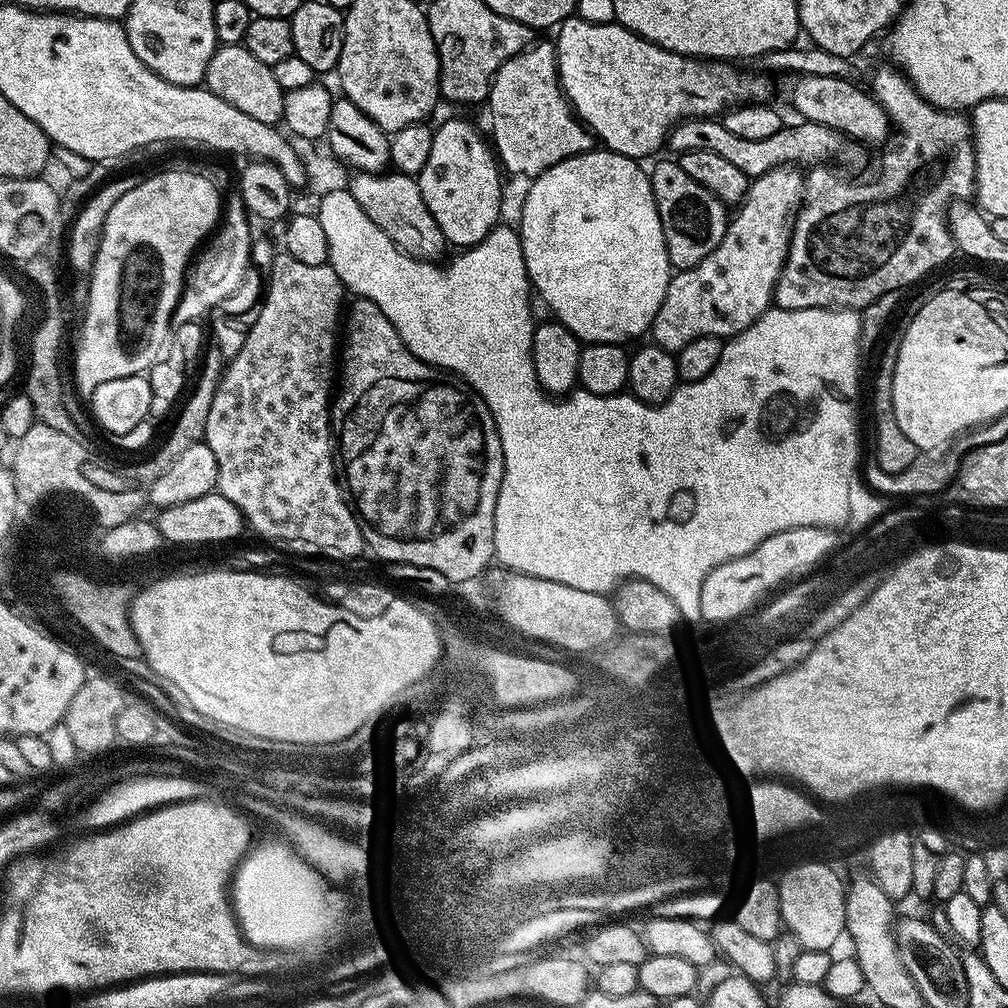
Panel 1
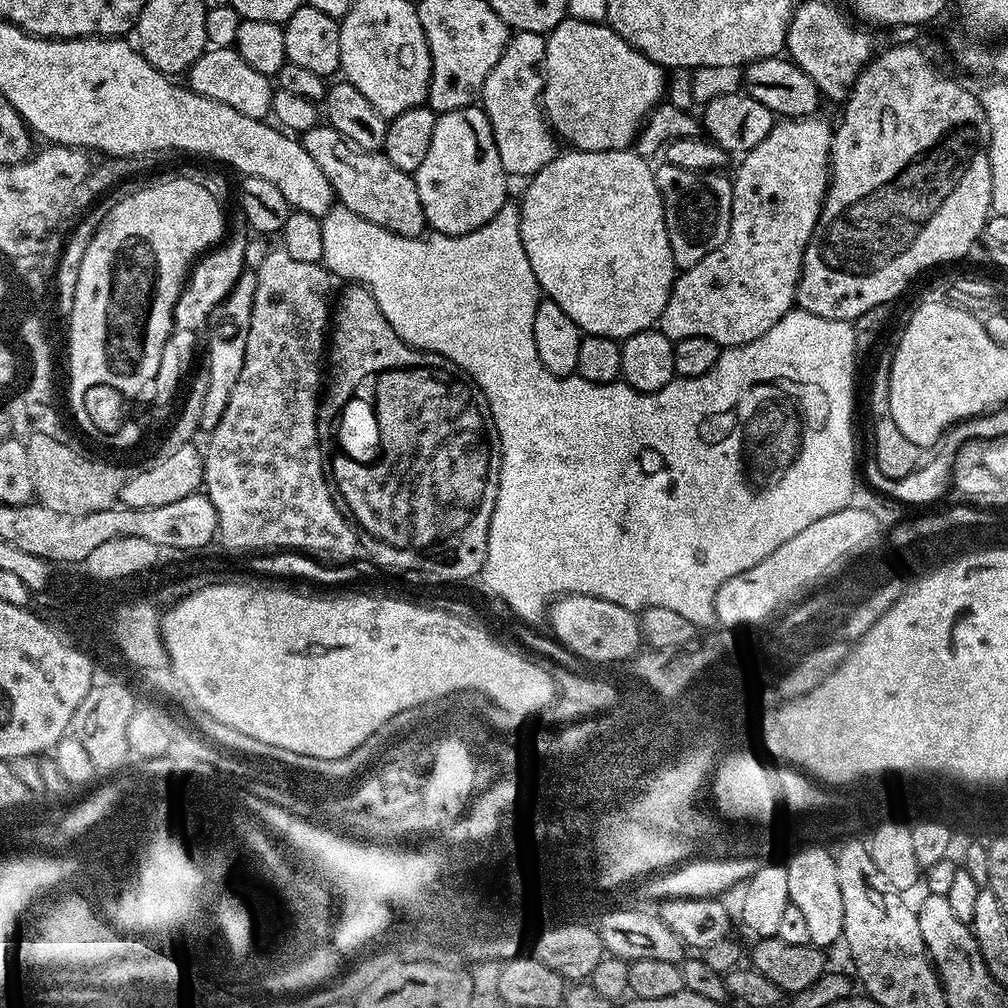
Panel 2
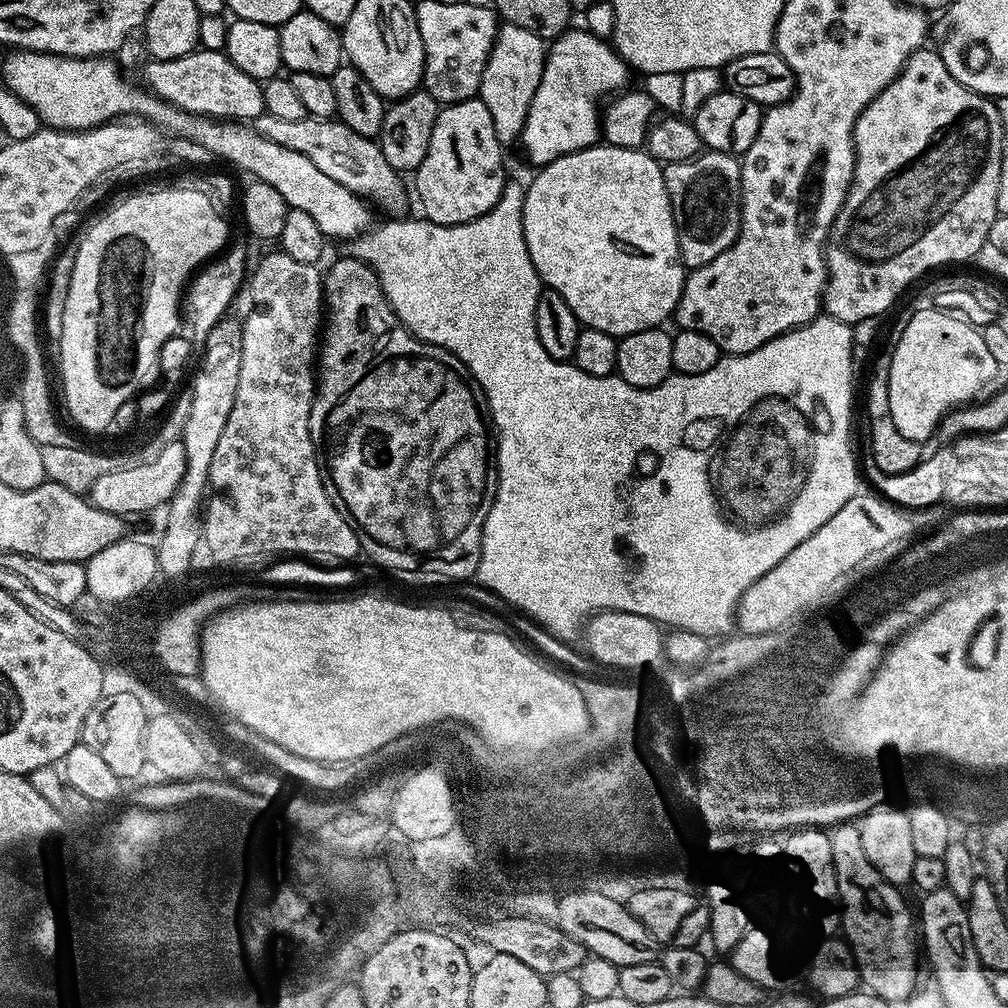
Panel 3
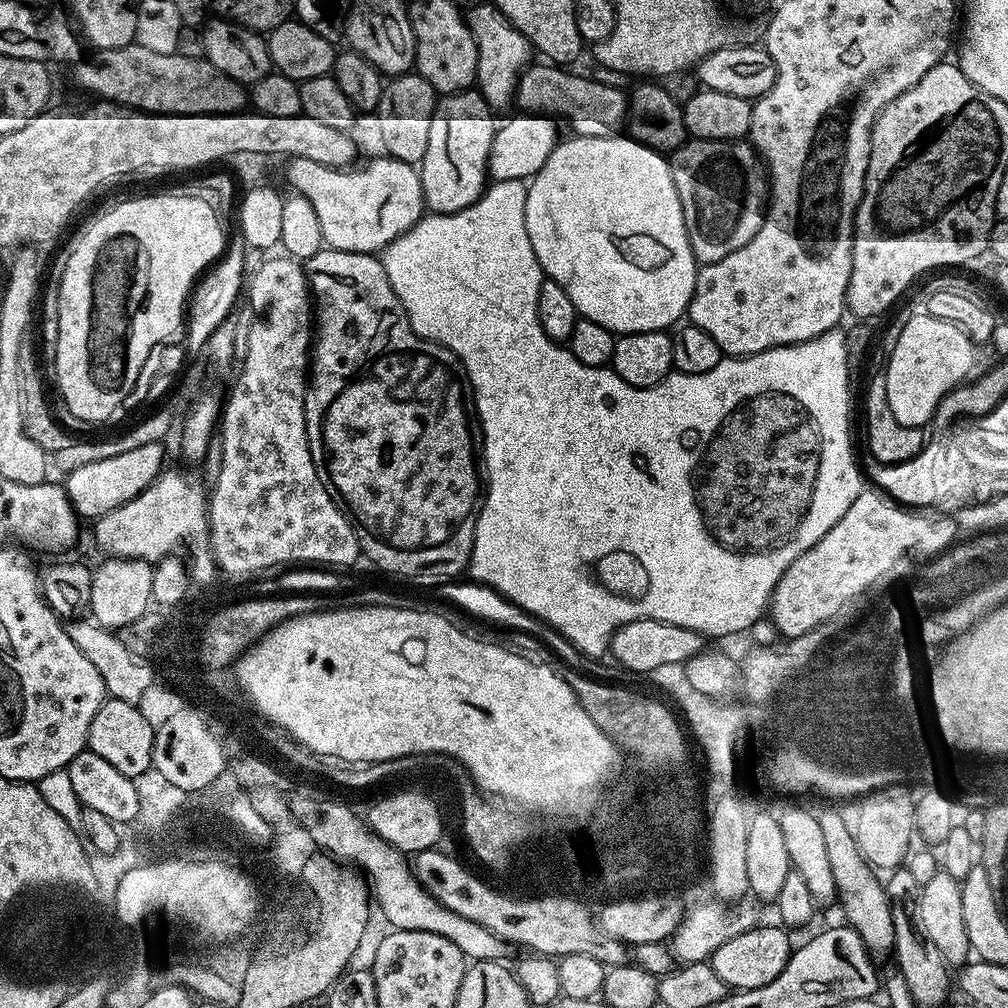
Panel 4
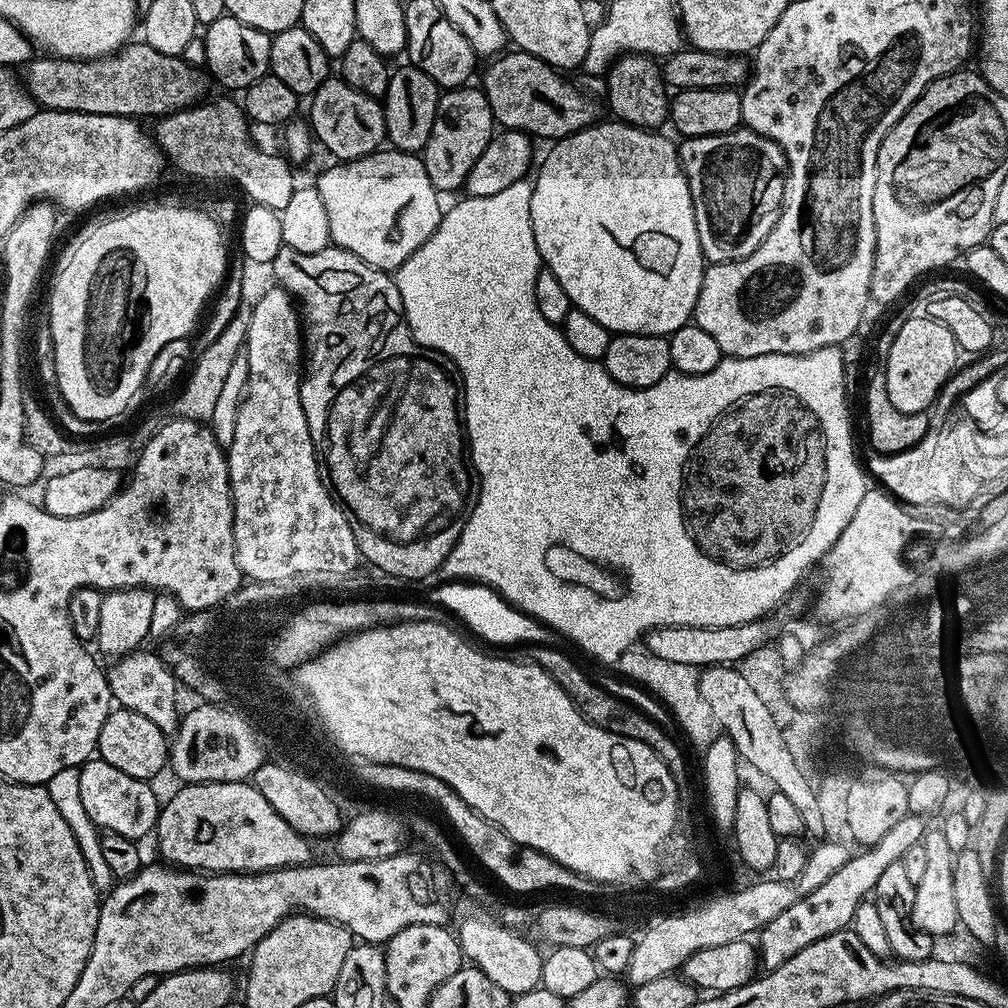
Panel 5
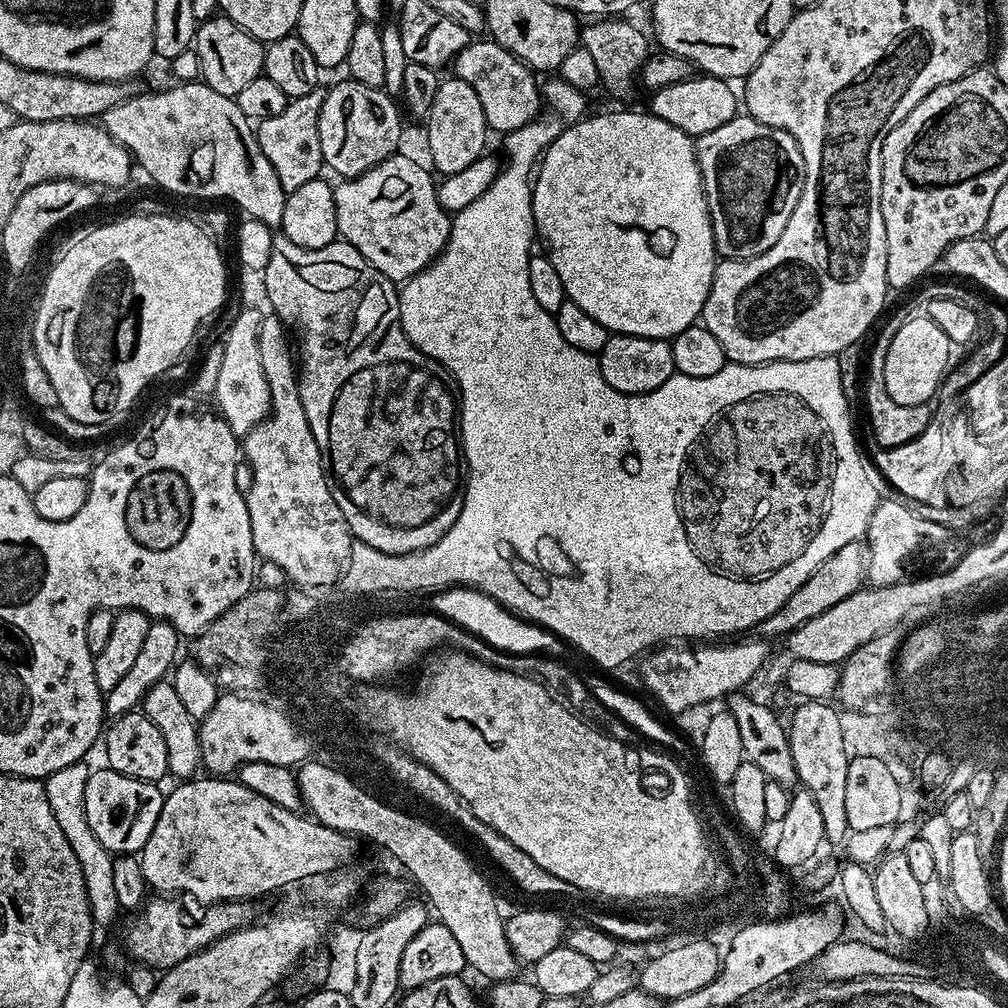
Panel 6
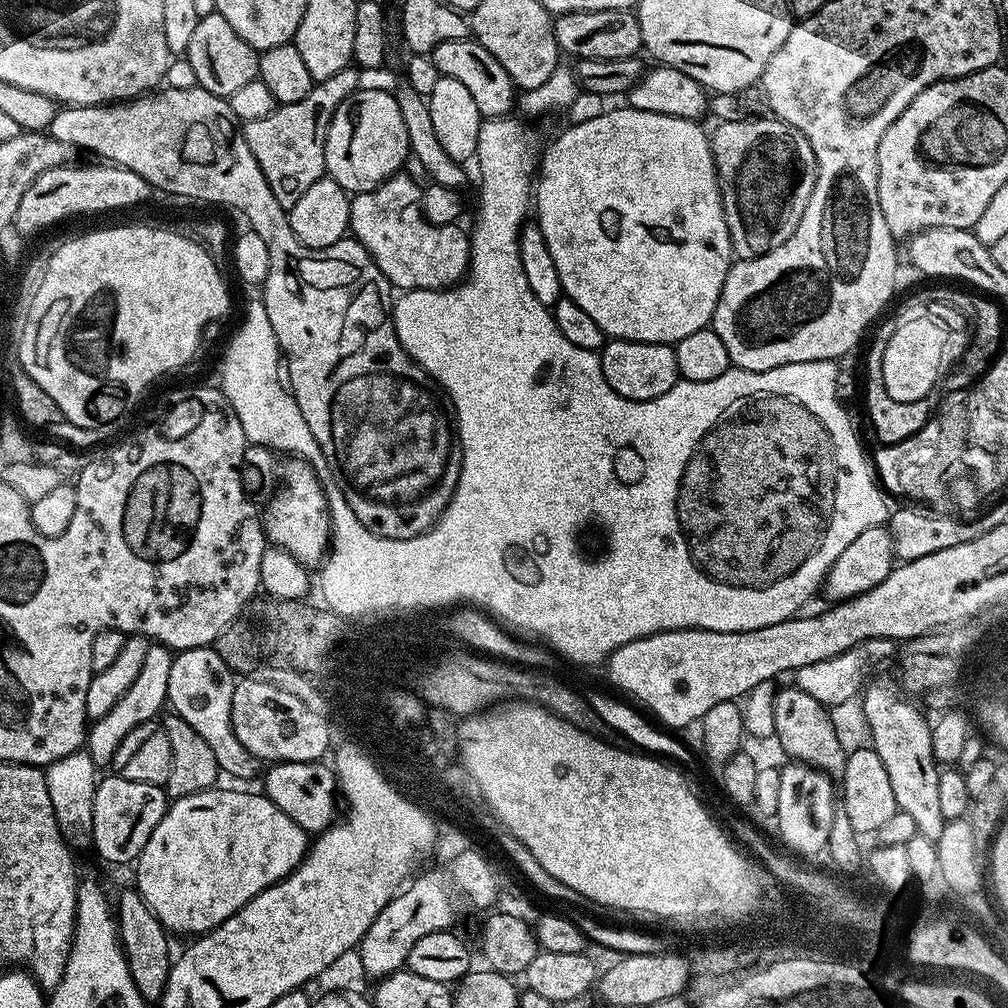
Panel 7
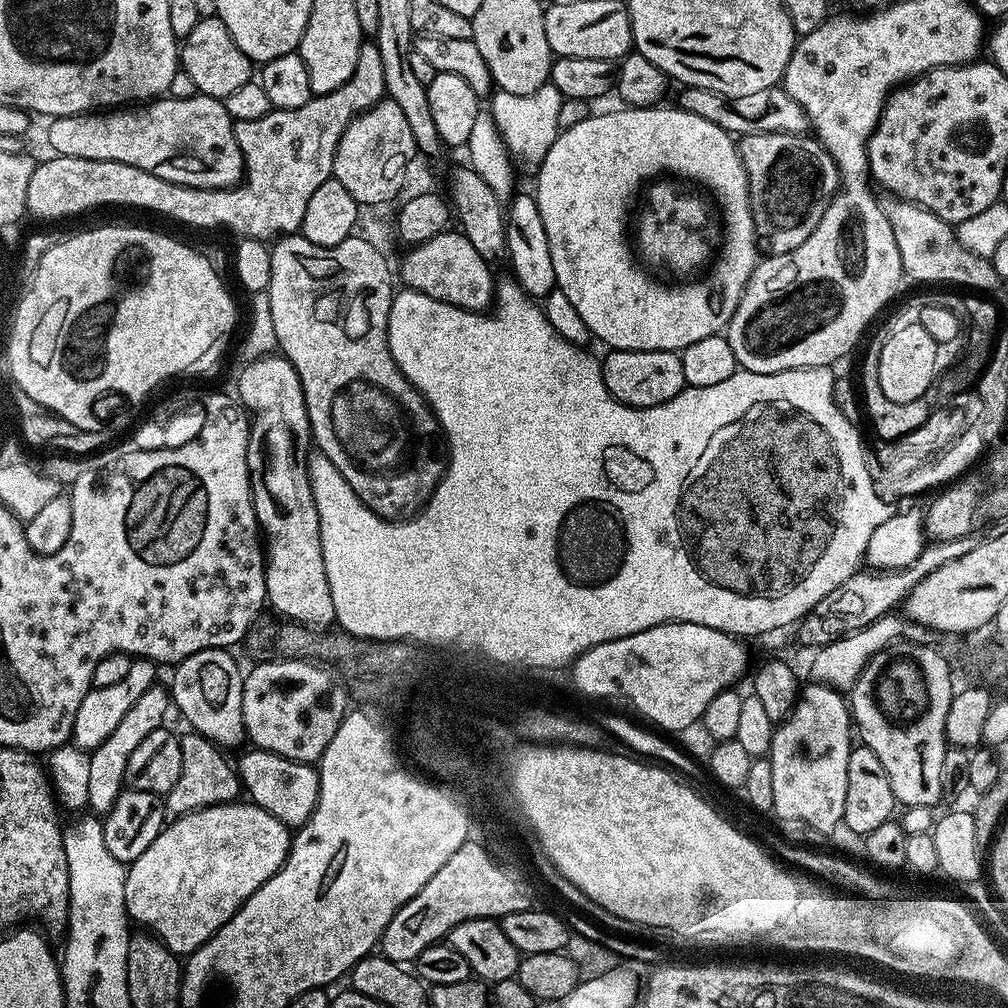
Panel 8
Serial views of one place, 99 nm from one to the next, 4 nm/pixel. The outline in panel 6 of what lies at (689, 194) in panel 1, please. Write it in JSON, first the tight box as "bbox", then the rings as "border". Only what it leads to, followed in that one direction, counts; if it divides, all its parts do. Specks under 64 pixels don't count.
{"bbox":[694,114,804,260],"border":[[[738,114],[726,126],[695,137],[694,143],[717,253],[726,260],[766,254],[786,230],[802,194],[804,163],[798,142],[786,130]]]}

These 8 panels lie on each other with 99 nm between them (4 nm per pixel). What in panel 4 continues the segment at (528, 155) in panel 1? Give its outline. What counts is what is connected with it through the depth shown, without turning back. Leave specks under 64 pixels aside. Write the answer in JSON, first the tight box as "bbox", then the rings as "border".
{"bbox":[466,3,534,110],"border":[[[495,3],[474,5],[472,9],[467,9],[466,19],[478,50],[476,84],[480,95],[493,110],[504,108],[508,103],[511,105],[516,94],[516,83],[520,81],[520,73],[529,67],[528,55],[533,55],[534,52],[532,45],[508,21],[502,10],[496,8]]]}

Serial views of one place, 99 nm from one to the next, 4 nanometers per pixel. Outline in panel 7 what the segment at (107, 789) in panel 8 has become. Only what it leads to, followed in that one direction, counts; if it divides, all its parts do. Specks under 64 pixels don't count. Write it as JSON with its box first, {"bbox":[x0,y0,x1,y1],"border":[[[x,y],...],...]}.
{"bbox":[86,643,173,766],"border":[[[149,643],[146,650],[146,662],[142,662],[142,674],[138,674],[138,678],[134,678],[134,686],[130,686],[130,690],[126,690],[126,694],[122,694],[118,706],[114,706],[114,710],[110,710],[110,714],[95,721],[88,729],[86,750],[95,764],[98,766],[111,765],[118,746],[122,746],[122,738],[126,738],[126,734],[130,734],[130,730],[134,730],[134,726],[142,726],[147,720],[156,720],[165,711],[163,708],[166,708],[168,704],[170,666],[173,655],[173,649],[168,648],[165,644]]]}

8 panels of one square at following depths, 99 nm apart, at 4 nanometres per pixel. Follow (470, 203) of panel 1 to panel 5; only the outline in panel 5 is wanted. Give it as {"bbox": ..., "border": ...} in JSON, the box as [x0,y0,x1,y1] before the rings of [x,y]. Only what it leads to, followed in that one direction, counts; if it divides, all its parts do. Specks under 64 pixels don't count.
{"bbox":[422,87,494,194],"border":[[[472,87],[454,88],[445,91],[441,95],[438,102],[438,110],[436,111],[434,130],[430,134],[428,144],[424,147],[422,153],[426,174],[437,192],[441,194],[452,192],[455,188],[458,188],[458,190],[464,188],[464,183],[467,180],[467,175],[470,174],[471,167],[474,166],[474,162],[477,162],[478,156],[486,150],[487,144],[490,143],[494,135],[494,121],[492,111],[488,105],[488,99],[484,97],[483,91],[479,87]]]}

